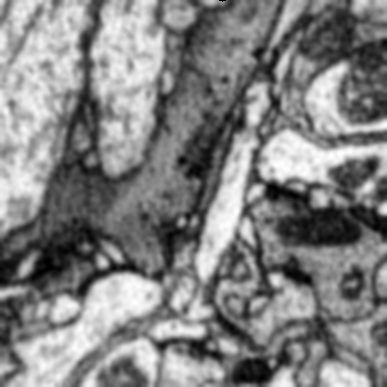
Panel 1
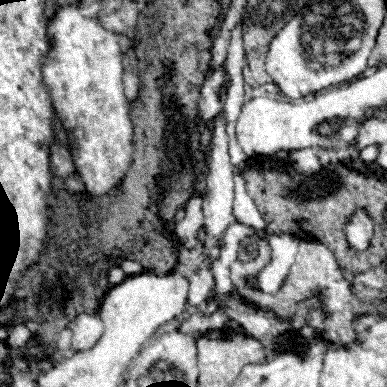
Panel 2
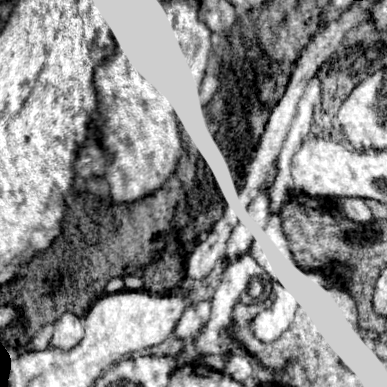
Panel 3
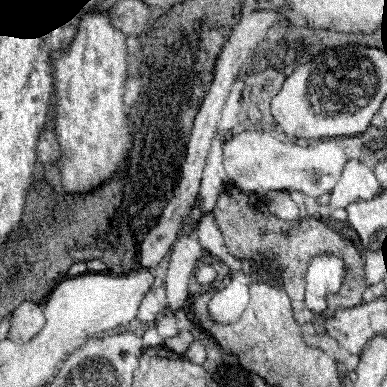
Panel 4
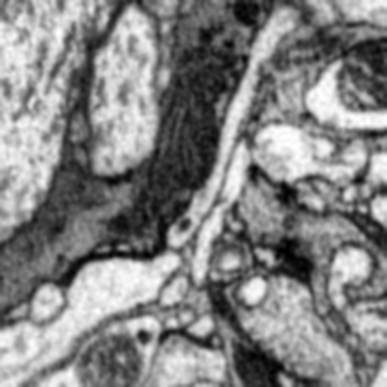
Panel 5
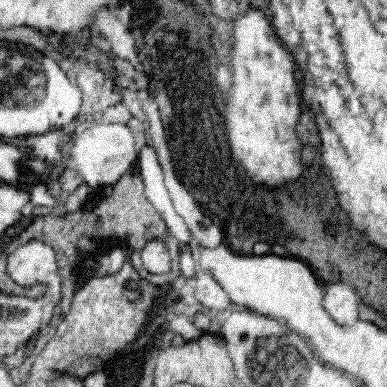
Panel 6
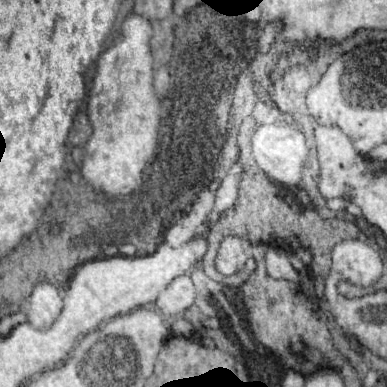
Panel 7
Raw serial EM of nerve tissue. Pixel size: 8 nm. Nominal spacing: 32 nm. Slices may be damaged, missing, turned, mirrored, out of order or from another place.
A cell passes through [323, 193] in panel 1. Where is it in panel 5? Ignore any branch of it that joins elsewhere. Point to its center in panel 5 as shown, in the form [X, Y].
[304, 193]

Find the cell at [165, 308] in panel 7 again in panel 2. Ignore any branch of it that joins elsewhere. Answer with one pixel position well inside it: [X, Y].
[201, 283]

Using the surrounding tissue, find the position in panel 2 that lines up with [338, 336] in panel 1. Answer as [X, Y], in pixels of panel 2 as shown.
[359, 286]

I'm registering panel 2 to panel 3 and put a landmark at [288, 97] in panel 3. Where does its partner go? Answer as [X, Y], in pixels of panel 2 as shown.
[212, 69]

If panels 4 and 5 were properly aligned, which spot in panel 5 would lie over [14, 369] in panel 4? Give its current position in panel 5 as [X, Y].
[33, 346]

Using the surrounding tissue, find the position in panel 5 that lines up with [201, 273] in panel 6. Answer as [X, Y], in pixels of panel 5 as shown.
[185, 273]

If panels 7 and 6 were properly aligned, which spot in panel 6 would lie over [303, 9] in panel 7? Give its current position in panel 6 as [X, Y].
[83, 9]

